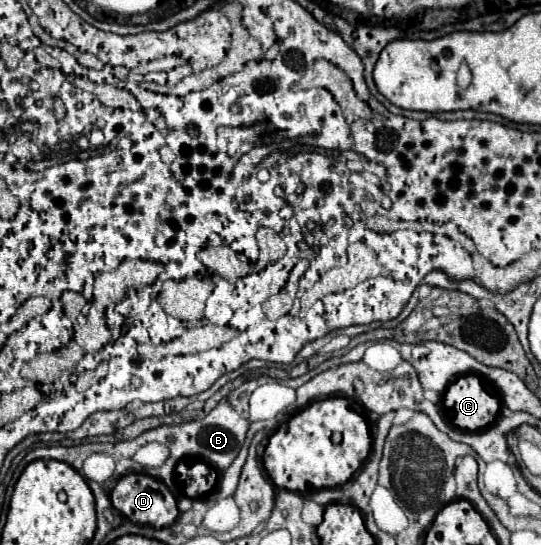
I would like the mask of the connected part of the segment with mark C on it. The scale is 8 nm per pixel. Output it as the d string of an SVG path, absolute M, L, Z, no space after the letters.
M467 374L447 388L443 394L443 408L453 426L475 432L497 420L501 400L483 390L479 376Z

